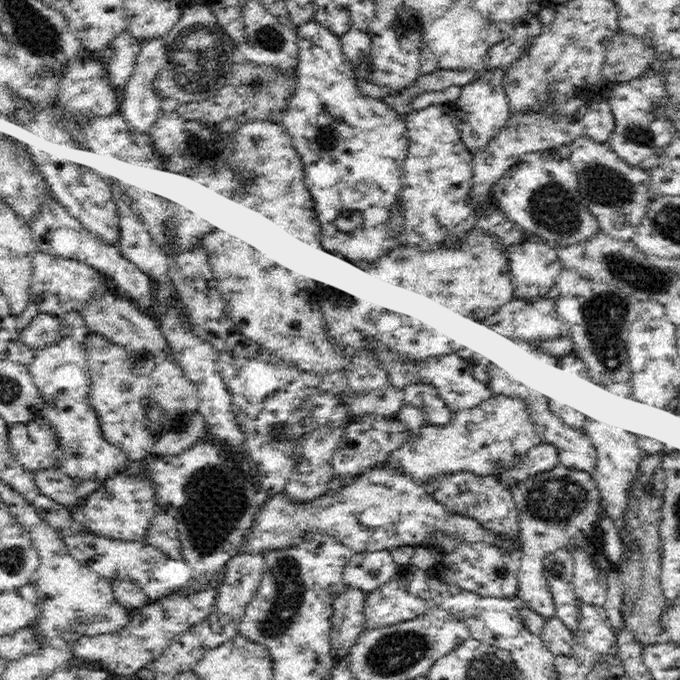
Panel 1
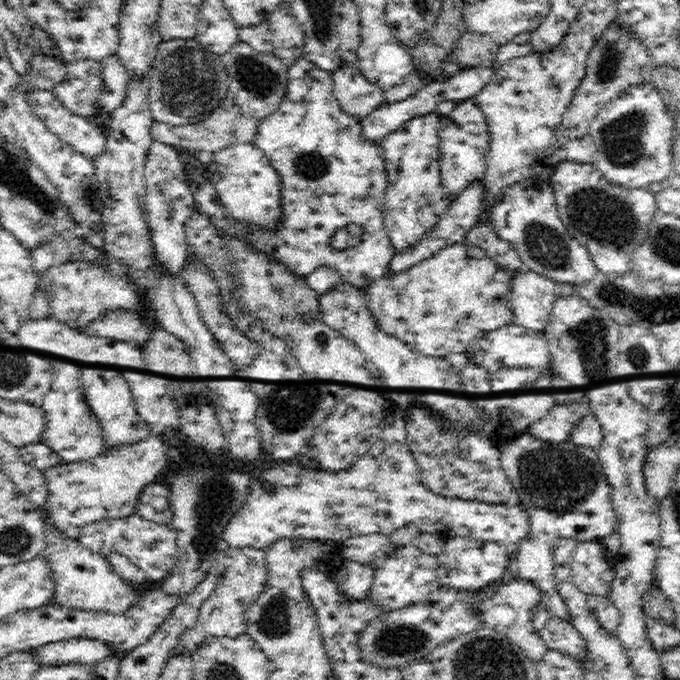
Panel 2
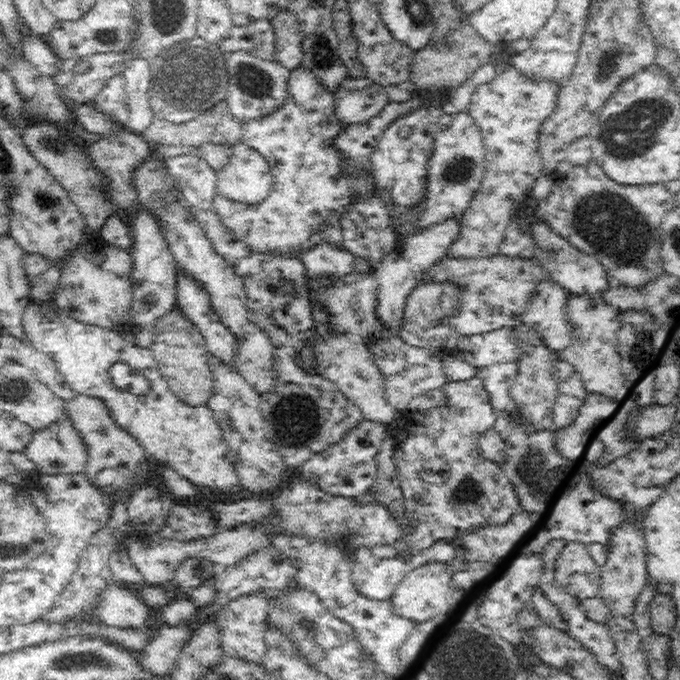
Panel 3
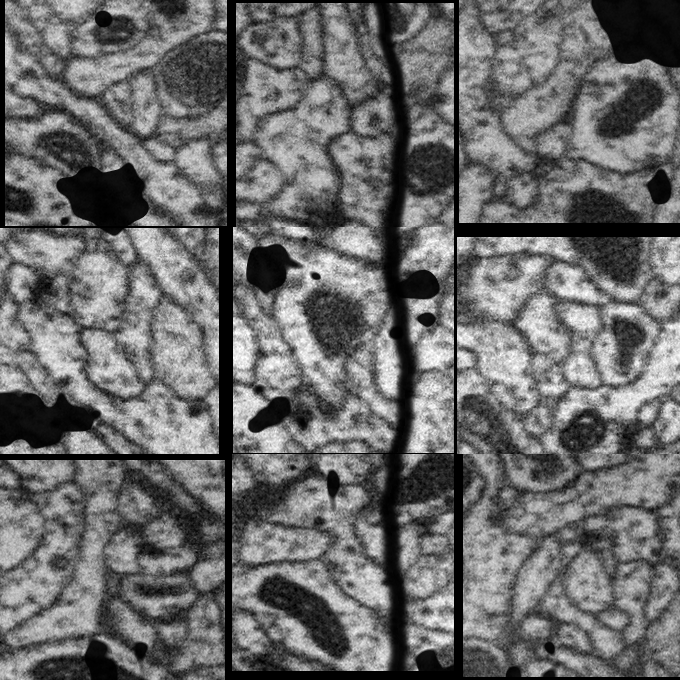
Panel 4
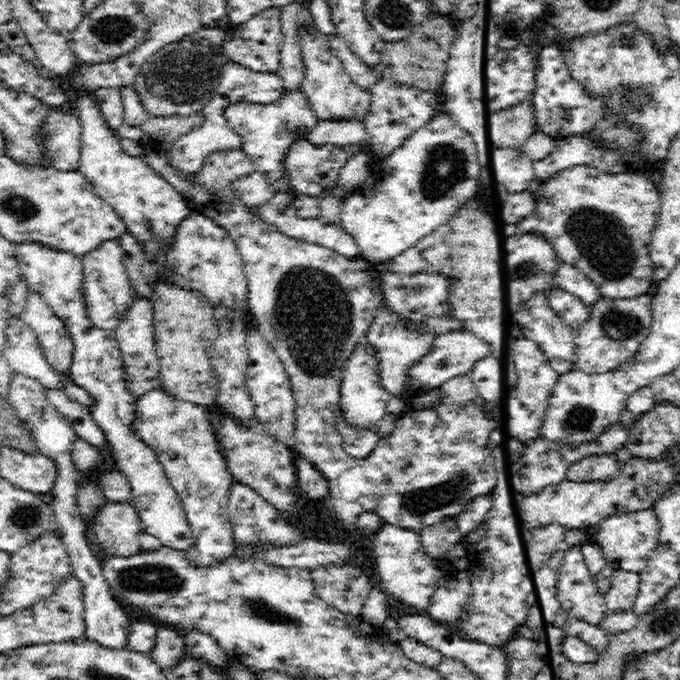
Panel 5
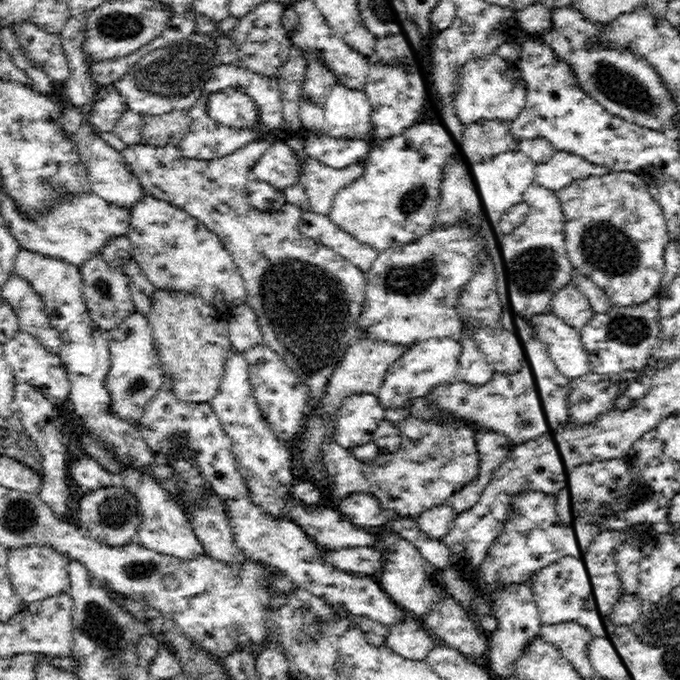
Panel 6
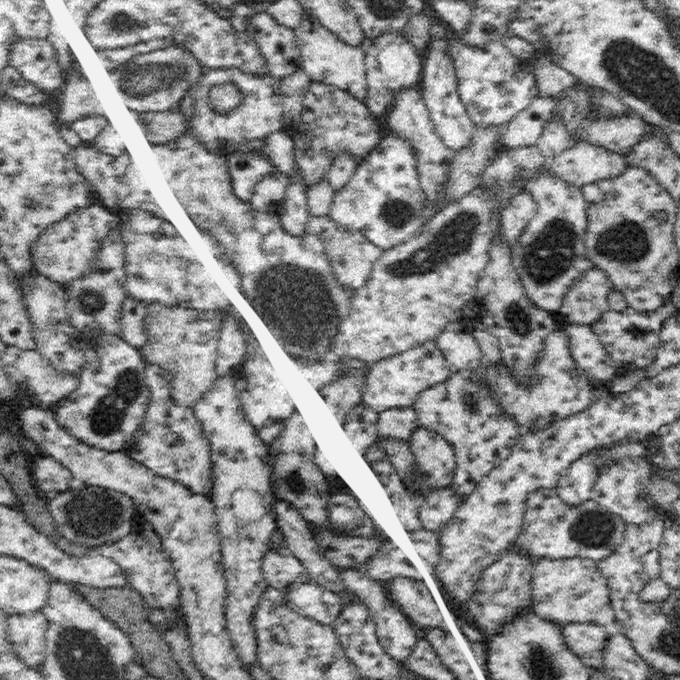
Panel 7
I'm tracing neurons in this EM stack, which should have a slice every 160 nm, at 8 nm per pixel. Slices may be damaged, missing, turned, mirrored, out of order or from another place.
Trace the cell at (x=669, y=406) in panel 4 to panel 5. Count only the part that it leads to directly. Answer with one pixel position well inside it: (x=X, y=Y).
(x=663, y=426)

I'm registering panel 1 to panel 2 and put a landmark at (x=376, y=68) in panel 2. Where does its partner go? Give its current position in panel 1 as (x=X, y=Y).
(x=383, y=48)

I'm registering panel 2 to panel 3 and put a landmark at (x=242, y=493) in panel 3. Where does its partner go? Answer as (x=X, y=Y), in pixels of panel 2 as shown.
(x=234, y=480)

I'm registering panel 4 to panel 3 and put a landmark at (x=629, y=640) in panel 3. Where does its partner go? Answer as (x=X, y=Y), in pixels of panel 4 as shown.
(x=641, y=645)

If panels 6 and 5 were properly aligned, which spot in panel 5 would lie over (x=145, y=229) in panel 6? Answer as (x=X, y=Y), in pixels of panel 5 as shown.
(x=146, y=230)

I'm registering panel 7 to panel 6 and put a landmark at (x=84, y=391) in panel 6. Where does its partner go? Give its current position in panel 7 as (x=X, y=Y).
(x=69, y=399)

